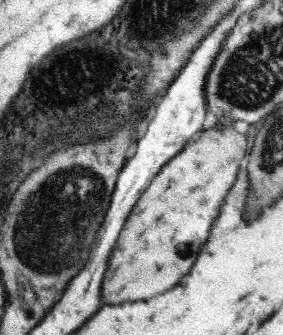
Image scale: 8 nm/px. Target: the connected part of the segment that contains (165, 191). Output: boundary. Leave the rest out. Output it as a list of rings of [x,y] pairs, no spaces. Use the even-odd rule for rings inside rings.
[[[231,126],[213,127],[200,131],[159,169],[145,194],[133,206],[109,254],[101,280],[101,300],[105,304],[147,300],[173,288],[187,274],[199,246],[205,244],[223,196],[235,182],[243,154],[243,134]]]

